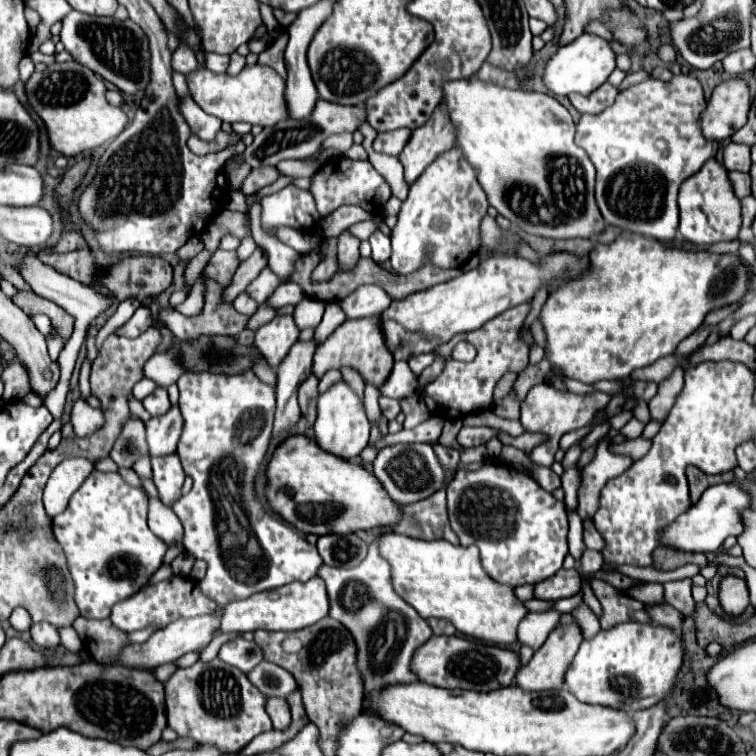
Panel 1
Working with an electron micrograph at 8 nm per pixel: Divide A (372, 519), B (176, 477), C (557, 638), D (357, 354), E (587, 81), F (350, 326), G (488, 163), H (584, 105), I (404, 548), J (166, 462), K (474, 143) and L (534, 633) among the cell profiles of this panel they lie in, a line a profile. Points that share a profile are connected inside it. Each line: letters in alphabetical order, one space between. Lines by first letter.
A
B J
C
D F
E
G K
H
I
L

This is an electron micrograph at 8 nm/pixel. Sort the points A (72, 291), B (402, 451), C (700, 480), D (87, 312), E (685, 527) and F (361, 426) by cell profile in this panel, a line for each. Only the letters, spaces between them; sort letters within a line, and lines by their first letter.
A D
B
C
E
F

